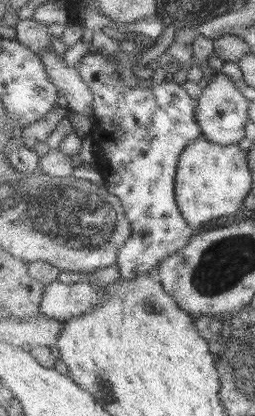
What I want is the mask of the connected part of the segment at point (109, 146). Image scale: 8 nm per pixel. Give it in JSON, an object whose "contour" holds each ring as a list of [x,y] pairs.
{"contour":[[[88,53],[77,61],[75,67],[95,96],[93,113],[89,115],[93,127],[88,135],[94,143],[95,165],[104,176],[105,186],[122,201],[134,229],[134,234],[118,257],[120,275],[125,279],[131,279],[141,274],[156,272],[166,257],[189,245],[191,236],[196,232],[188,224],[178,205],[176,176],[180,157],[185,148],[204,135],[201,123],[198,121],[198,101],[189,97],[185,87],[171,80],[141,88],[127,85],[117,73],[117,60],[114,57]]]}

